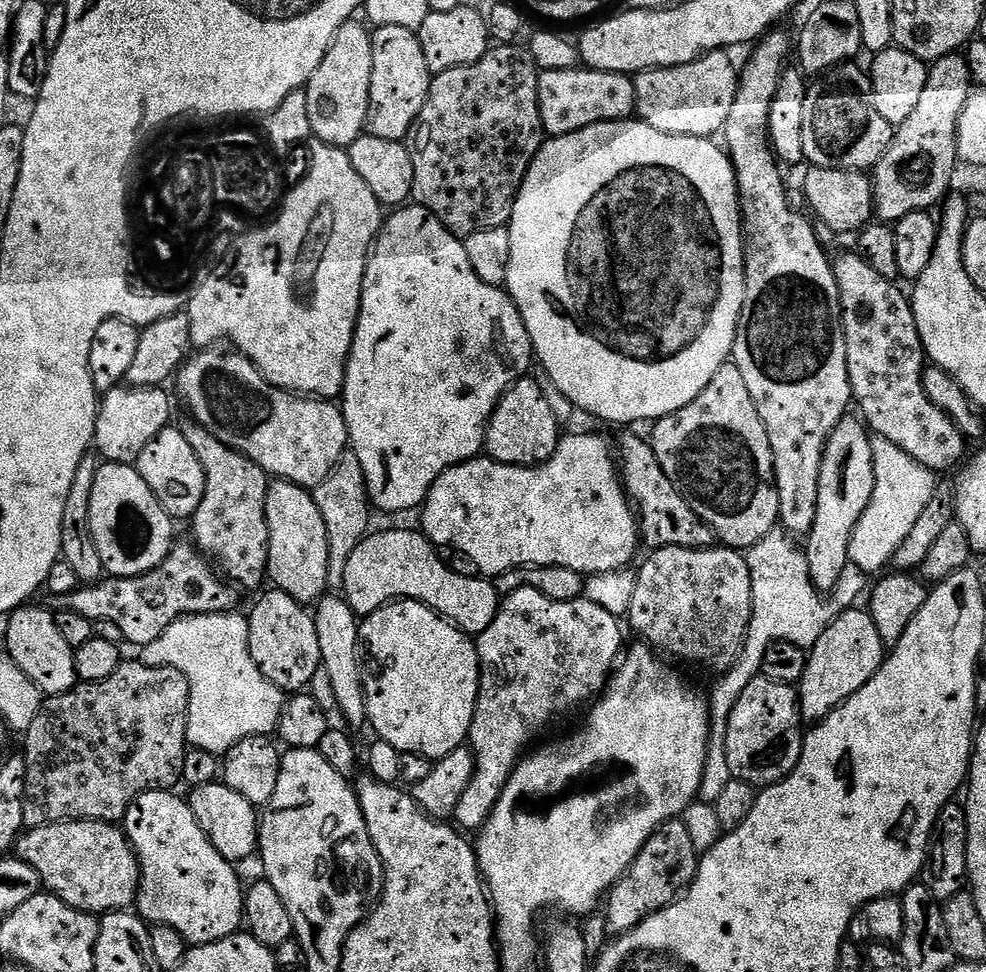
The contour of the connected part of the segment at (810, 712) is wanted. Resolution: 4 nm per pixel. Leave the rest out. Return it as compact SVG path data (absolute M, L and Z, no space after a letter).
M853 606L848 611L839 613L826 630L826 634L822 634L822 638L818 638L816 645L808 652L808 665L798 685L801 717L808 722L825 720L835 708L845 704L854 694L858 694L858 690L862 690L862 686L866 686L866 682L870 682L870 678L880 672L885 655L886 645L882 638L878 638L874 618L868 611L863 607Z

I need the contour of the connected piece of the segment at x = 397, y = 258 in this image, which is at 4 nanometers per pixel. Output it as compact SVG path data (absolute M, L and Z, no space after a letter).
M404 206L393 211L396 213L393 216L391 213L385 219L384 227L376 237L369 255L362 286L360 314L356 323L352 350L348 355L342 393L342 401L344 400L342 411L348 427L350 448L354 454L358 454L362 464L362 474L367 484L367 498L384 512L408 512L411 508L419 509L427 498L429 490L434 486L434 482L443 472L448 468L465 464L467 460L477 459L485 451L488 423L498 402L516 381L525 379L529 375L528 367L534 364L530 334L526 330L526 322L522 322L522 314L512 301L512 297L504 288L490 286L482 282L478 274L474 274L470 266L470 258L466 258L463 239L446 230L446 226L442 226L442 222L438 222L438 218L430 214L430 210L419 206L408 207Z

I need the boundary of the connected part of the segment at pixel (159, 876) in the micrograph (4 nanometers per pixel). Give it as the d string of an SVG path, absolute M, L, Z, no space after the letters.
M161 790L159 792L143 792L128 808L128 813L124 815L122 827L128 836L128 841L132 844L132 849L136 852L136 857L140 860L140 893L136 895L135 911L141 920L149 925L165 924L174 930L178 930L178 934L182 934L182 938L188 941L189 945L209 944L210 942L218 942L227 936L237 935L239 926L241 927L244 920L244 893L245 889L240 888L240 880L236 877L233 861L222 858L222 854L218 854L218 850L214 850L214 846L210 842L210 838L202 830L202 826L198 822L198 818L194 814L191 803L187 799L184 800L172 790Z

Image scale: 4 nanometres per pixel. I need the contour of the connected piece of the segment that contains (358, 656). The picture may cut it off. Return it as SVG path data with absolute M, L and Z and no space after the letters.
M325 594L314 608L318 630L318 650L322 667L334 682L337 709L352 724L364 724L366 720L366 694L362 682L362 653L360 650L361 621L356 611L340 594Z

